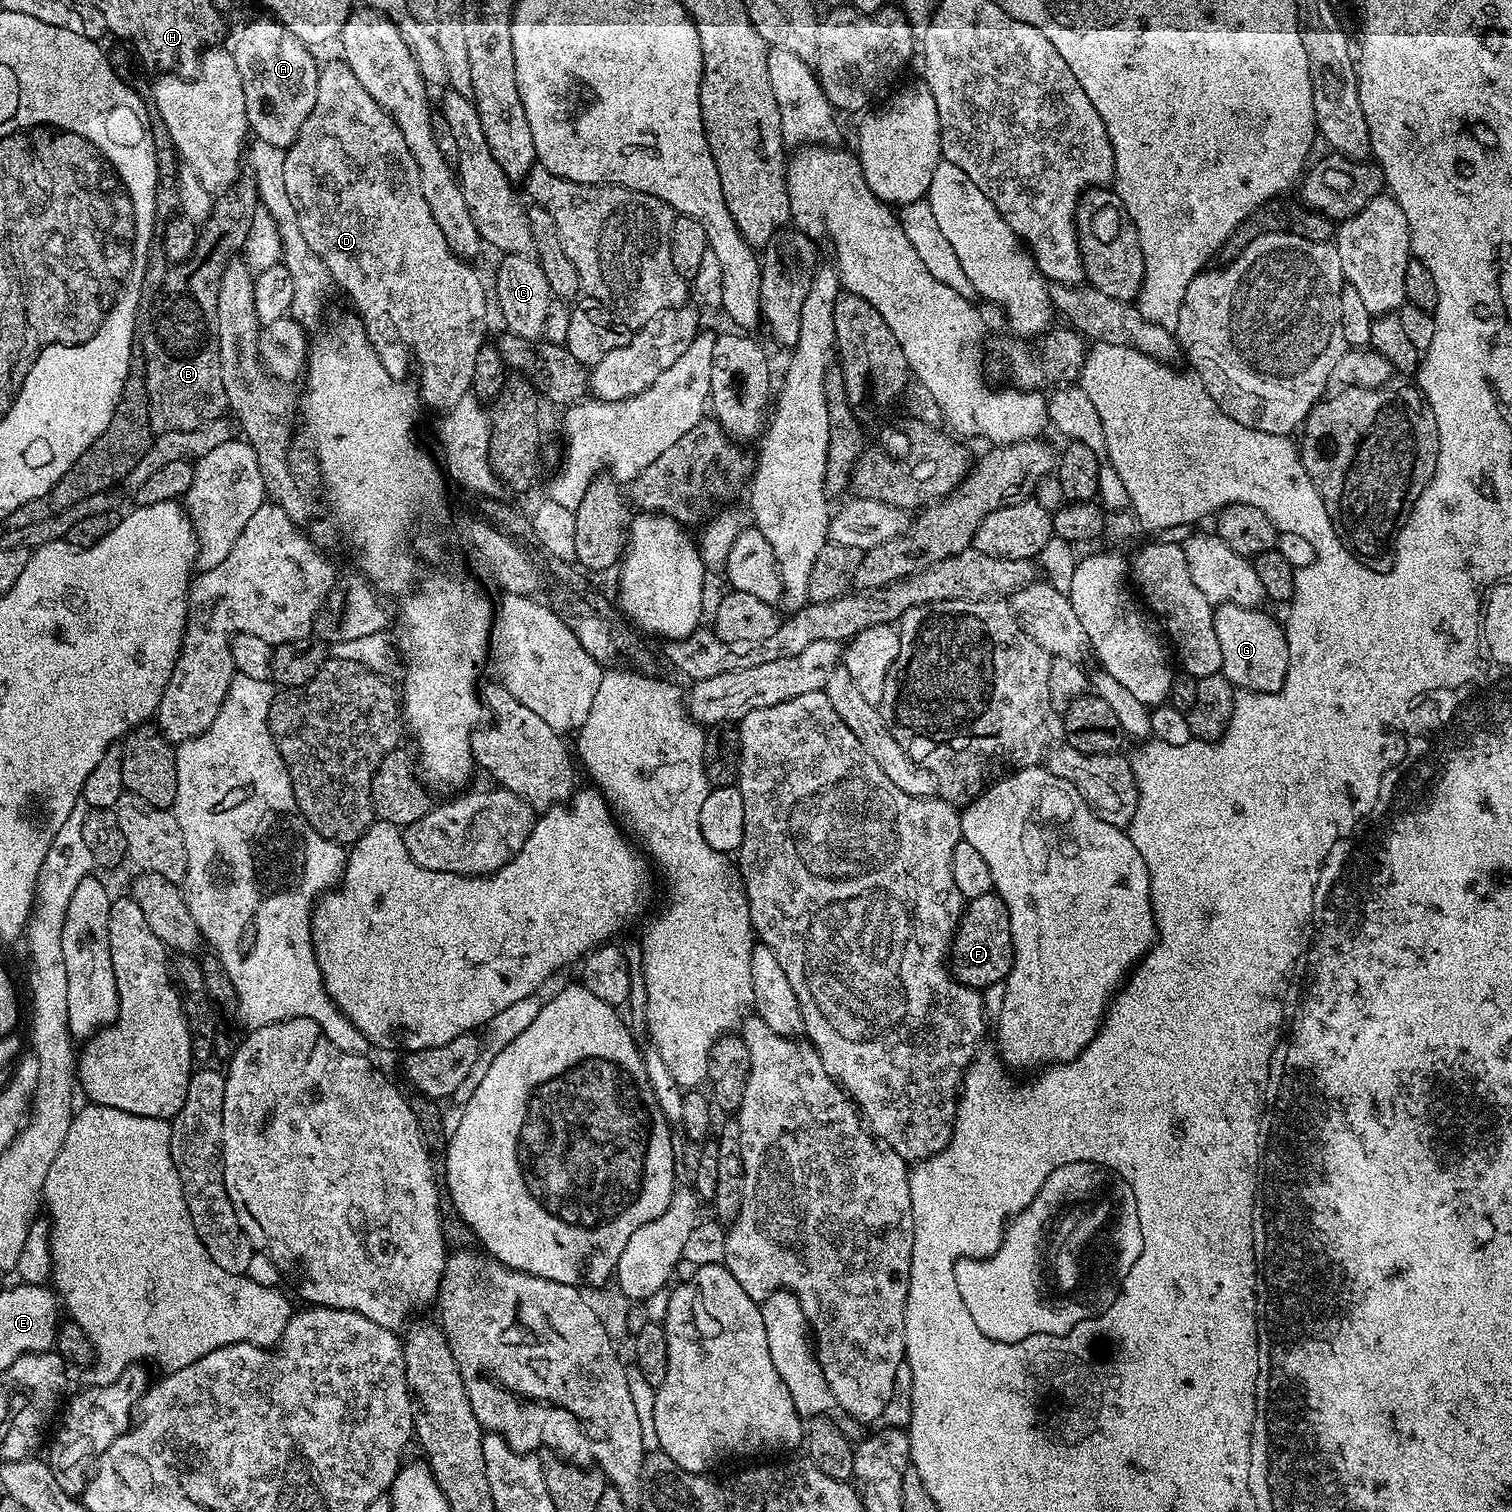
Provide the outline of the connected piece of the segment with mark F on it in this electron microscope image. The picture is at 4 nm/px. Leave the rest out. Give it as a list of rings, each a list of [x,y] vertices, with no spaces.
[[[994,890],[982,894],[982,898],[967,901],[952,938],[950,967],[957,980],[977,990],[1007,981],[1012,969],[1010,910],[1006,910],[1006,902],[1002,902],[1002,898]]]

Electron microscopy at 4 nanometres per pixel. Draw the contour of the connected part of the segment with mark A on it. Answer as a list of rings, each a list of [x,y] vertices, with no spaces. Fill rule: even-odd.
[[[267,18],[268,20],[252,20],[240,33],[236,36],[236,41],[230,44],[230,51],[234,58],[234,66],[238,66],[238,75],[242,77],[242,94],[246,94],[246,118],[251,135],[262,142],[270,142],[270,146],[278,146],[287,150],[294,142],[294,138],[298,134],[298,130],[302,130],[302,122],[306,122],[306,118],[310,114],[310,110],[314,110],[314,98],[318,94],[318,78],[320,77],[320,68],[316,60],[312,57],[313,49],[307,44],[303,44],[298,37],[290,34],[290,30],[286,30],[286,26],[275,18]]]

